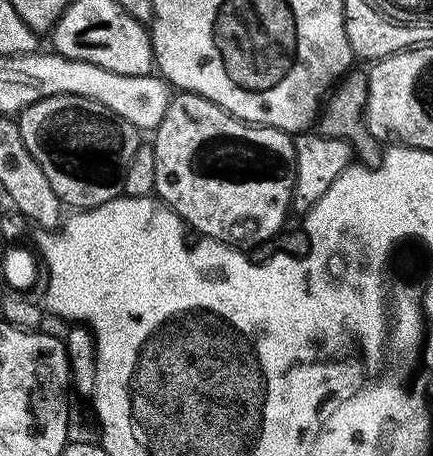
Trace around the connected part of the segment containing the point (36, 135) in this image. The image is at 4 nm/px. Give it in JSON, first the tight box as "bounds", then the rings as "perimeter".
{"bounds":[19,96,143,210],"perimeter":[[[48,96],[47,98],[27,106],[19,114],[19,123],[23,142],[27,142],[27,150],[31,150],[31,158],[39,162],[43,174],[47,174],[47,182],[51,182],[51,190],[61,199],[62,205],[73,210],[84,210],[103,206],[103,202],[111,202],[125,190],[125,168],[135,158],[137,149],[143,140],[139,138],[139,129],[127,118],[119,118],[115,110],[107,110],[99,102],[82,96]]]}

